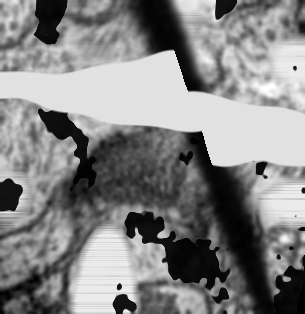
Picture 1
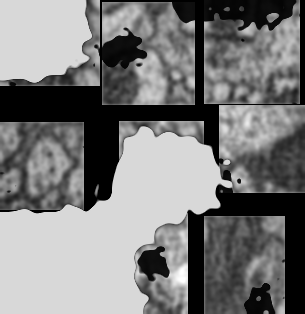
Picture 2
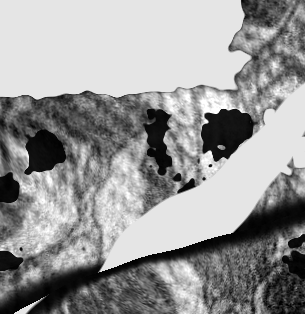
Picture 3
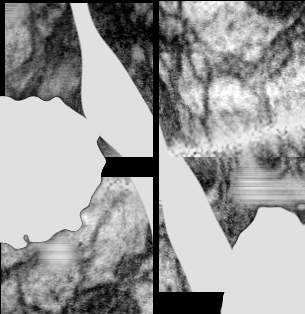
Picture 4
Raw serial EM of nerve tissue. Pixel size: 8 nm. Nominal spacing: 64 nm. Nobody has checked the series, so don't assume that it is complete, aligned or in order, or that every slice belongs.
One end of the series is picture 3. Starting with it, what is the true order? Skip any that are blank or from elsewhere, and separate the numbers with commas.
3, 4, 1, 2

